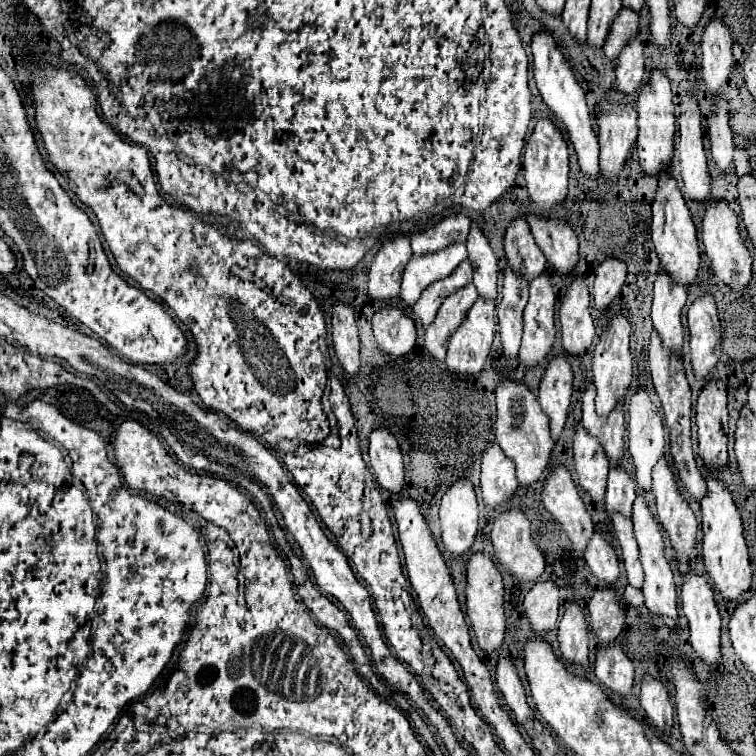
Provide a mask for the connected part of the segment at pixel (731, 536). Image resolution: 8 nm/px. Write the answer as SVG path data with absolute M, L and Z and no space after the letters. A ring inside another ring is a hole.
M705 477L705 481L707 481L707 493L699 501L705 569L707 569L707 575L711 577L711 581L715 583L715 589L725 599L737 599L751 585L751 563L749 563L749 549L747 549L747 541L745 541L743 519L741 519L737 503L735 503L731 491L727 489L727 485L715 477Z

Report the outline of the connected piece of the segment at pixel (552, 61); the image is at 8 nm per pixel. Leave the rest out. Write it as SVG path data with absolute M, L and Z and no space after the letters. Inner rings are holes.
M543 29L537 31L531 39L531 53L533 53L533 75L535 75L535 83L537 83L537 89L543 97L543 101L553 111L555 119L559 119L567 127L571 143L575 145L575 151L579 157L579 165L585 171L585 175L597 177L597 173L599 173L599 143L597 143L597 135L591 129L591 117L589 117L589 111L585 105L583 89L579 87L567 59L559 51L557 41L553 39L551 33L547 33Z

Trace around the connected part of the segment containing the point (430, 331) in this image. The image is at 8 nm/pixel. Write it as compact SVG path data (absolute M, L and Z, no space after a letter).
M465 285L463 289L457 289L457 293L451 293L439 307L439 315L435 321L425 329L425 349L435 359L445 359L447 353L447 341L453 335L453 331L459 327L459 323L465 319L467 311L471 309L473 301L477 299L475 285Z

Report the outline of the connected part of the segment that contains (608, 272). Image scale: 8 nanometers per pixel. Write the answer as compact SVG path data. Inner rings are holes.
M605 259L595 269L595 283L593 283L593 299L599 309L607 309L609 303L621 291L621 285L627 279L627 265L619 259Z

